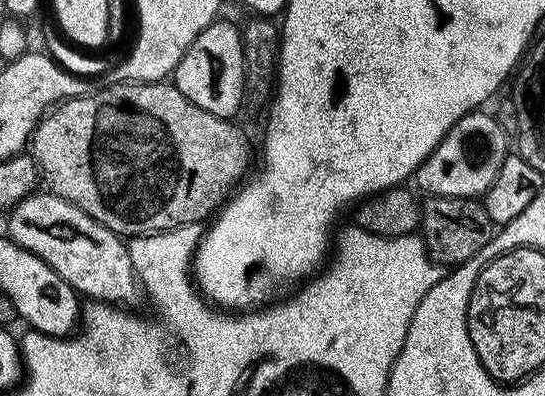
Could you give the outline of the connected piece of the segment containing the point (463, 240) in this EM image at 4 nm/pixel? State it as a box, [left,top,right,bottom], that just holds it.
[420,196,496,266]

